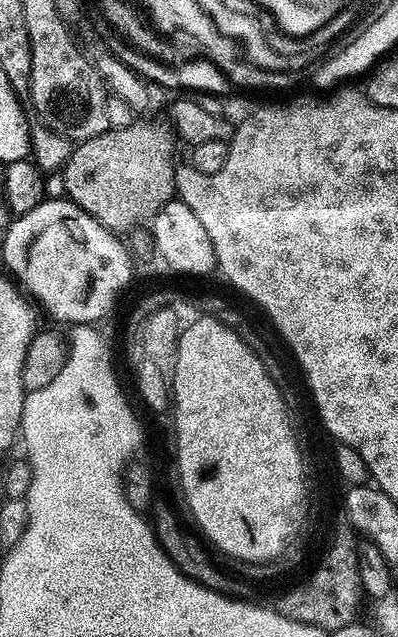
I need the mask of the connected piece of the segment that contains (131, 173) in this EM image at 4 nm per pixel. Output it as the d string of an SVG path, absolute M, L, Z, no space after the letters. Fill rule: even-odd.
M132 122L129 126L120 126L103 130L98 136L87 138L85 142L79 143L75 147L76 151L69 156L68 162L63 163L62 175L64 174L64 190L63 193L75 204L81 206L87 214L93 214L96 219L106 227L107 230L113 232L121 232L120 230L129 231L133 225L140 226L147 223L158 212L158 208L162 208L167 202L173 201L177 197L176 193L176 171L178 169L178 161L176 162L176 146L178 147L178 138L175 133L167 125L165 127L160 122Z

